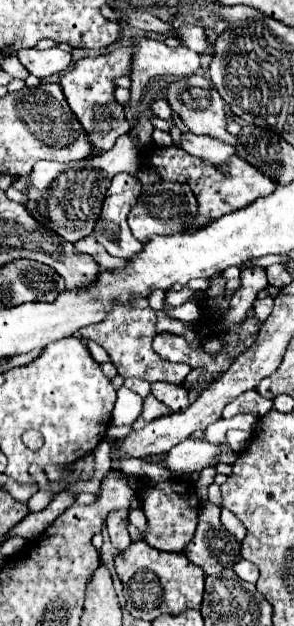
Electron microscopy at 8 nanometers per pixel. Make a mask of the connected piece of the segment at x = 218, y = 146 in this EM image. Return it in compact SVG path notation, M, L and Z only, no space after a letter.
M191 132L181 136L181 146L187 154L191 154L199 160L207 160L215 166L225 164L235 154L235 148L231 148L229 144L223 144L211 136L197 136Z

